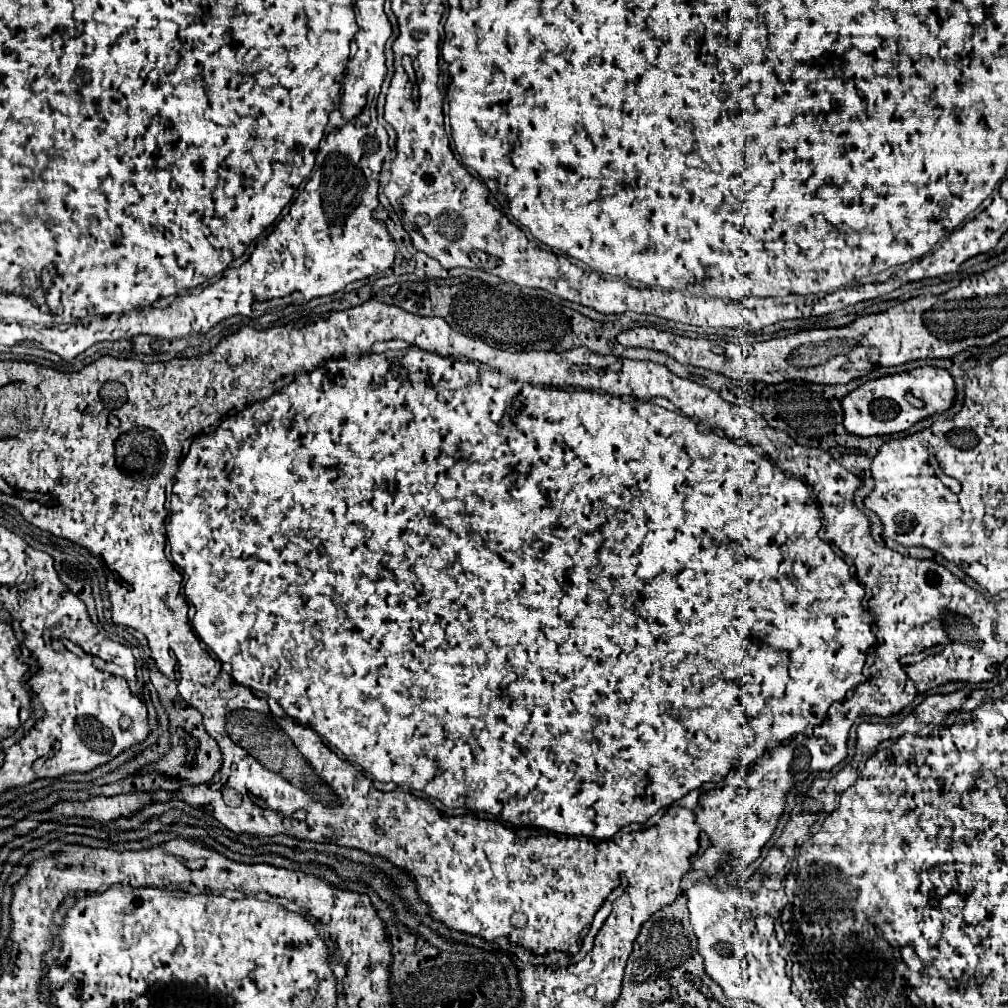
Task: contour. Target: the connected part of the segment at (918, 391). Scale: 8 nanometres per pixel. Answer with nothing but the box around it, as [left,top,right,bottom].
[843,367,955,437]

